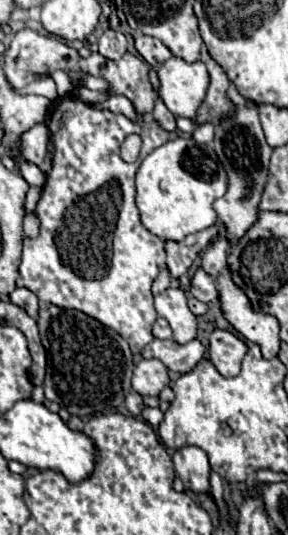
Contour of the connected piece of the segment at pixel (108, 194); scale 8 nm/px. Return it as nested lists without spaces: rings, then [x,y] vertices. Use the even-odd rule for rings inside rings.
[[[67,94],[63,96],[63,100],[59,98],[57,104],[53,104],[51,112],[47,114],[47,130],[49,130],[49,140],[53,144],[53,160],[51,160],[51,170],[47,172],[45,176],[45,184],[43,184],[43,190],[41,190],[41,198],[37,202],[37,208],[35,208],[35,216],[39,218],[39,236],[37,238],[23,238],[23,254],[21,254],[21,264],[19,264],[19,276],[17,276],[17,286],[19,288],[27,288],[31,292],[35,292],[39,296],[39,300],[43,304],[53,304],[53,306],[59,306],[59,308],[73,308],[73,310],[79,310],[79,312],[85,312],[87,316],[99,320],[101,324],[117,330],[131,346],[131,352],[133,354],[139,354],[141,348],[145,344],[149,344],[153,340],[153,334],[151,334],[151,326],[157,318],[157,312],[153,308],[153,294],[151,294],[151,284],[153,280],[157,278],[157,274],[161,270],[167,268],[165,264],[165,240],[149,234],[149,230],[145,230],[145,226],[141,224],[141,218],[139,218],[139,210],[137,210],[137,204],[135,204],[135,196],[137,196],[137,190],[135,190],[135,174],[137,174],[137,168],[139,168],[139,162],[149,154],[153,152],[155,148],[159,148],[161,144],[169,141],[169,133],[163,130],[154,120],[150,122],[141,122],[135,124],[131,122],[129,118],[125,118],[123,114],[117,114],[117,112],[111,112],[111,110],[99,110],[87,102],[83,102],[81,98],[77,98],[75,94]],[[129,134],[139,134],[141,140],[143,140],[143,146],[141,146],[141,158],[139,162],[135,164],[127,164],[121,160],[119,156],[119,146],[121,142],[129,136]]]

